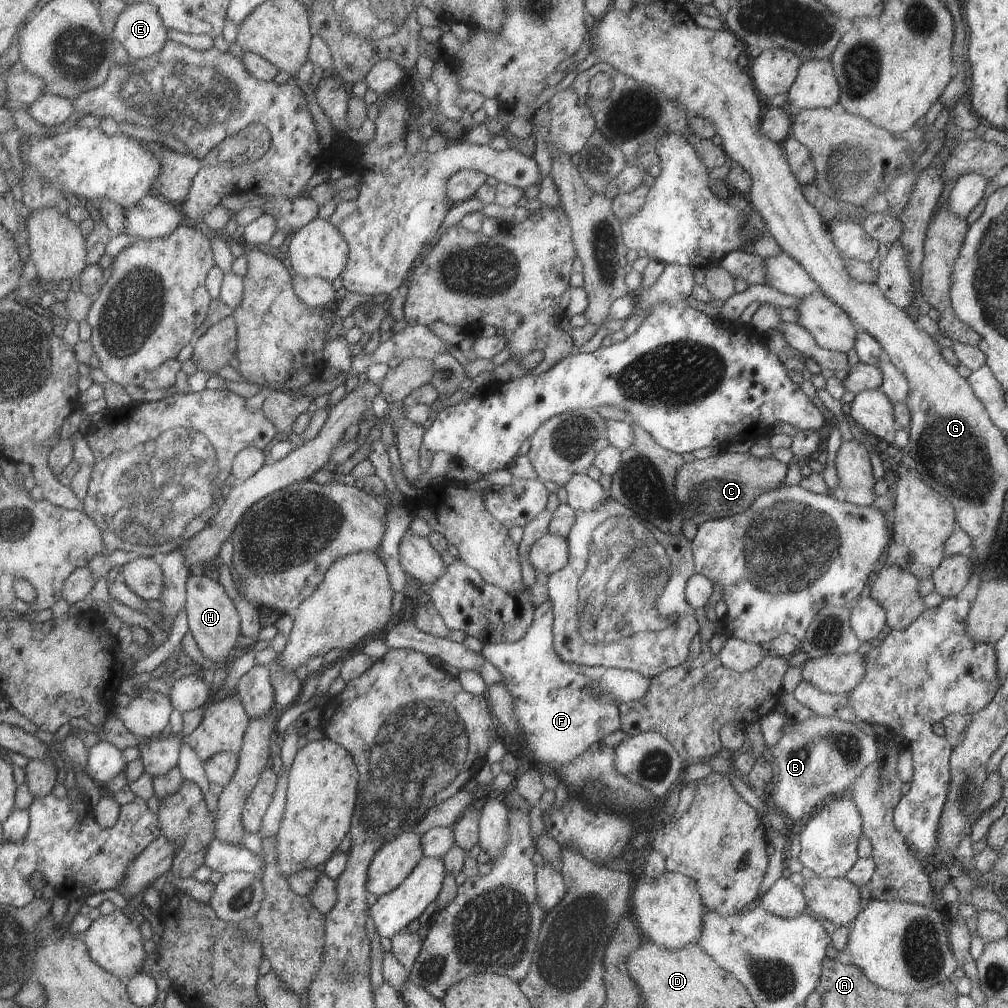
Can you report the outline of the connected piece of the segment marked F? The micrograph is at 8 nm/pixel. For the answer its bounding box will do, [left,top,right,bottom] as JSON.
[481,599,650,766]

